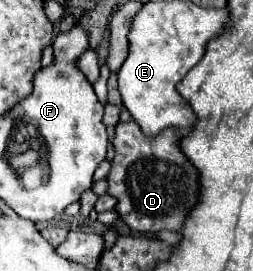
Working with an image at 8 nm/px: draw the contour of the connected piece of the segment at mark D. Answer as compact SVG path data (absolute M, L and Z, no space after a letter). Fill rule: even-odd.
M134 121L116 125L116 137L114 137L116 157L112 159L112 169L108 173L108 195L118 199L116 211L120 213L120 219L128 223L134 231L150 233L150 235L164 229L180 231L192 209L198 205L200 173L180 149L180 139L182 139L180 129L168 128L164 133L160 133L160 137L144 137L140 125L136 125Z

